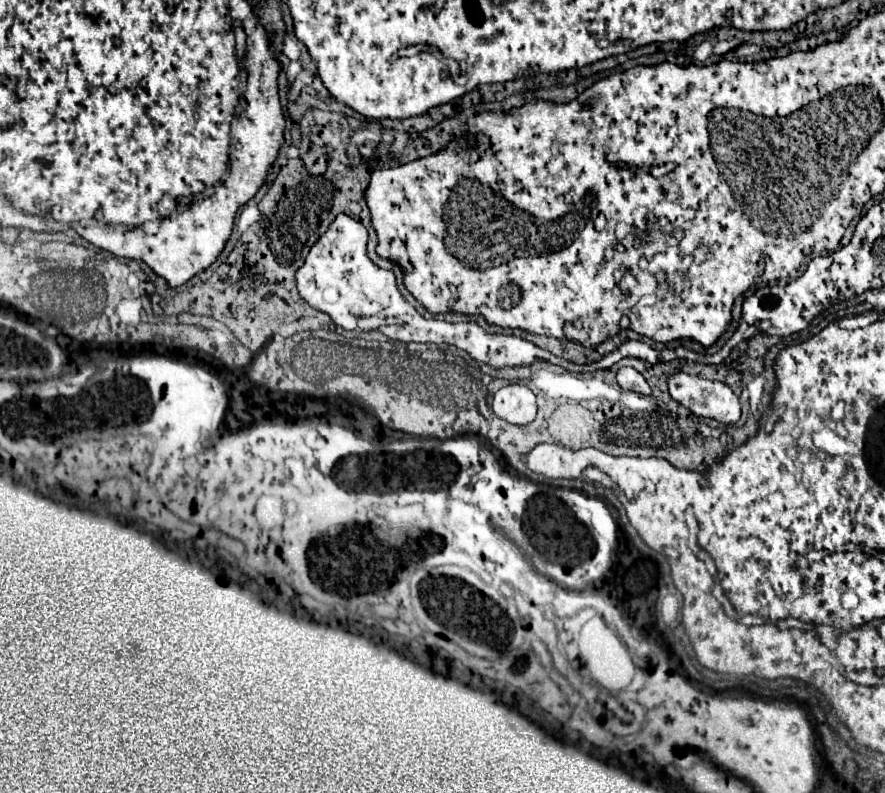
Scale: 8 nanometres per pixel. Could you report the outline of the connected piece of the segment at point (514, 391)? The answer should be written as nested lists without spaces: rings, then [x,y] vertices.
[[[504,386],[494,394],[492,410],[510,424],[530,424],[536,418],[536,396],[528,386]]]

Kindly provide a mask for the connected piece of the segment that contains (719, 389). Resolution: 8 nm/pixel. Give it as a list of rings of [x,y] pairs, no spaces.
[[[674,372],[668,376],[670,396],[700,418],[714,418],[724,424],[736,424],[740,418],[740,400],[724,382]]]

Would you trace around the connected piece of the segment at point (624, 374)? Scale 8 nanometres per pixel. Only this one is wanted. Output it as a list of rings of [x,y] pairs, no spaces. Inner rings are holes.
[[[620,368],[618,374],[616,374],[616,382],[624,390],[634,390],[634,392],[640,392],[640,394],[650,394],[650,388],[648,388],[646,380],[634,368]]]

